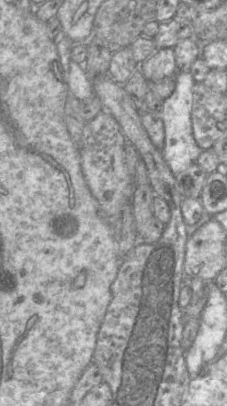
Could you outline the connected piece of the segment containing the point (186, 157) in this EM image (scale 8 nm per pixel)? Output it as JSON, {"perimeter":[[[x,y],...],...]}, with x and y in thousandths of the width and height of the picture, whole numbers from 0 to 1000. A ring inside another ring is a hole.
{"perimeter":[[[837,177],[775,180],[771,222],[749,239],[718,246],[709,293],[722,303],[727,347],[709,369],[714,384],[758,426],[775,433],[819,419],[841,404],[863,401],[885,367],[850,335],[841,273],[850,256],[850,214],[859,197]]]}

